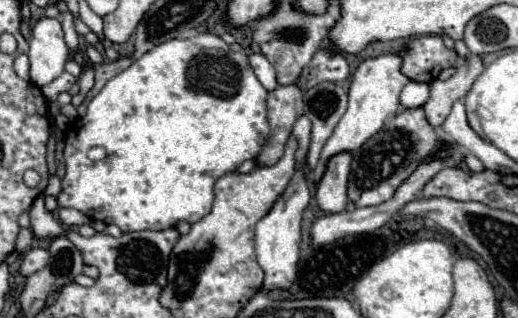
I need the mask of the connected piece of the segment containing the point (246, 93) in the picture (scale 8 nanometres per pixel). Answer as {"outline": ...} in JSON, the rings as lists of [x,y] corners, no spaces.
{"outline":[[[200,33],[196,37],[188,39],[170,39],[154,49],[150,49],[146,55],[136,59],[128,69],[112,77],[104,89],[88,103],[88,111],[82,119],[76,119],[70,123],[66,129],[66,147],[64,147],[64,159],[66,159],[66,175],[62,179],[62,191],[58,195],[58,207],[74,207],[88,215],[94,221],[104,221],[104,223],[114,223],[118,225],[124,233],[126,231],[164,231],[168,227],[174,227],[180,221],[186,223],[196,223],[202,217],[206,217],[212,209],[214,203],[214,183],[226,175],[236,171],[246,159],[256,159],[258,153],[262,151],[270,127],[266,121],[266,97],[268,91],[262,87],[258,77],[254,75],[248,57],[244,49],[238,43],[224,43],[214,33]]]}

